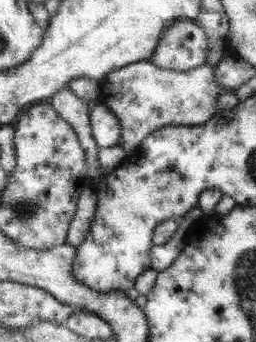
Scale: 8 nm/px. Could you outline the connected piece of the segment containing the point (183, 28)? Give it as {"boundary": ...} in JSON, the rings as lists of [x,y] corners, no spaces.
{"boundary":[[[180,17],[167,28],[149,61],[159,69],[189,71],[205,65],[207,49],[205,33],[198,24]]]}

